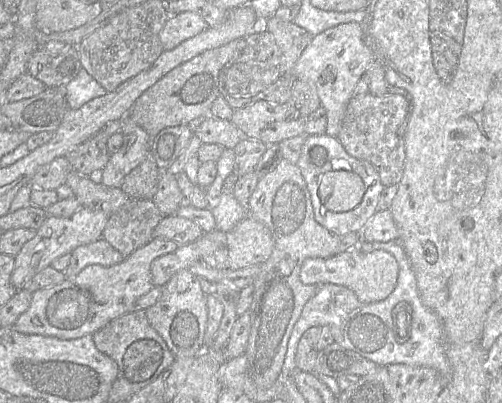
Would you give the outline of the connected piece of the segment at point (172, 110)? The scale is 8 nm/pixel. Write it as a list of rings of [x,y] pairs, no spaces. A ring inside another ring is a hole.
[[[238,38],[178,65],[144,91],[126,115],[148,133],[151,141],[165,127],[193,126],[209,115],[212,102],[220,95],[220,71],[230,60],[236,59],[244,47],[245,38]]]

